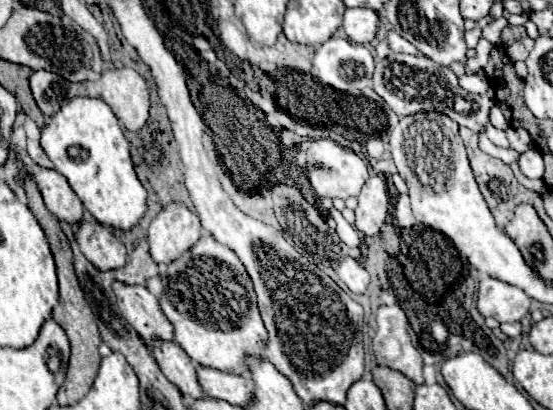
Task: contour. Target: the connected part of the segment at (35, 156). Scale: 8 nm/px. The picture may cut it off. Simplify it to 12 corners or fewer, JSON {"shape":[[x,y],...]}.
{"shape":[[29,141],[29,157],[45,169],[53,169],[53,163],[45,155],[39,143]]}

